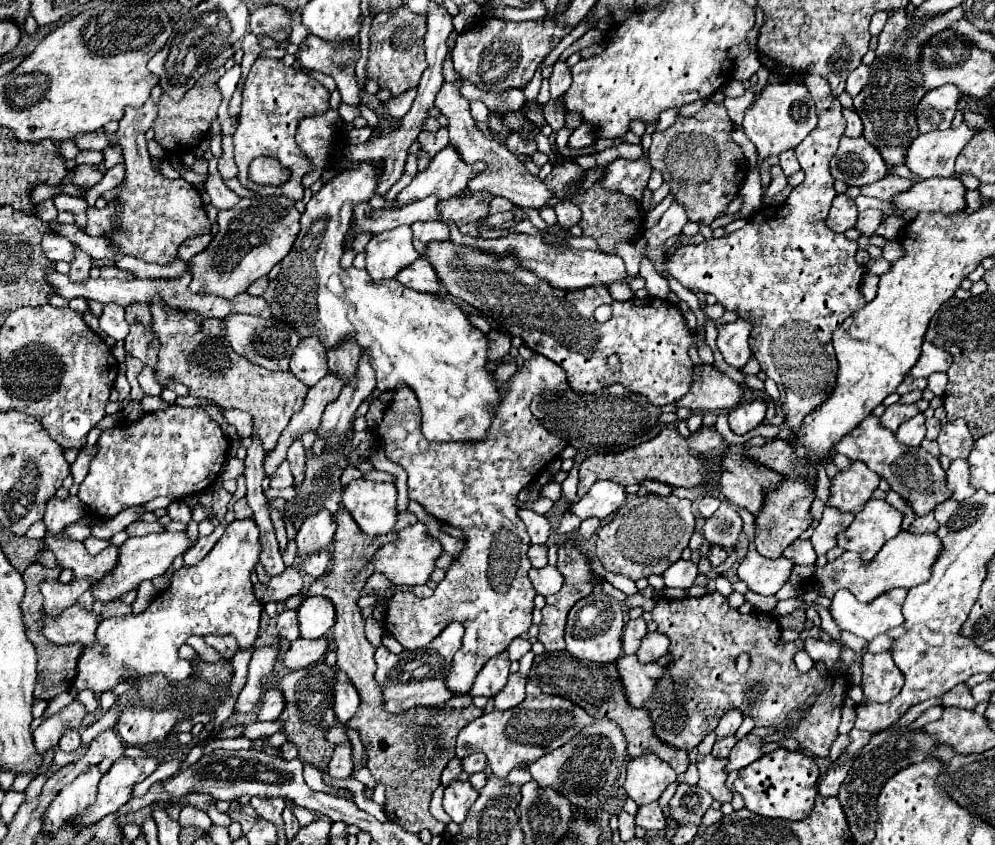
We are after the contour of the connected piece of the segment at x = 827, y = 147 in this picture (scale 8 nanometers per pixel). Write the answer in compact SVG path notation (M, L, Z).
M807 75L805 87L815 101L819 117L817 127L795 147L795 155L805 173L805 181L793 187L789 199L783 205L763 207L757 211L743 229L721 239L707 239L699 245L685 245L663 263L663 271L677 279L683 287L691 291L711 293L727 311L735 309L739 317L753 319L753 333L749 339L751 351L767 377L777 383L781 393L781 409L791 431L799 431L803 419L821 403L825 403L827 395L833 393L837 379L837 357L833 353L831 335L847 317L865 305L865 299L859 291L863 267L857 265L853 257L857 243L845 239L841 233L833 233L825 225L827 211L833 197L837 195L833 189L835 179L829 173L829 159L837 151L839 139L845 131L845 119L841 113L843 109L837 99L831 99L827 79L819 75Z

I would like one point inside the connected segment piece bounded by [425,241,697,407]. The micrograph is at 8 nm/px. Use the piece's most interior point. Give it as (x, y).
(650, 335)

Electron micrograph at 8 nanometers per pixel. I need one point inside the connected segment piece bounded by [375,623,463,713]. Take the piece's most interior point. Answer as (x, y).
(419, 677)

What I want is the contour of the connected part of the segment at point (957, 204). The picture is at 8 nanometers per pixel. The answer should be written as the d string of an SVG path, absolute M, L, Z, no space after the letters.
M931 177L911 185L891 199L895 211L961 211L965 207L965 187L957 177Z

